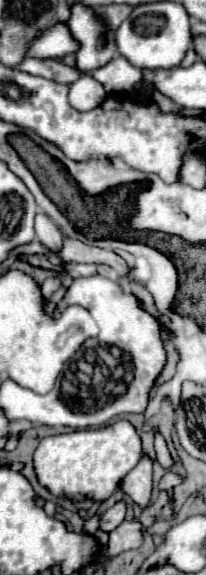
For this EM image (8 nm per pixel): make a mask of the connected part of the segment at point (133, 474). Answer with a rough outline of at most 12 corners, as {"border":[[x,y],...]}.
{"border":[[144,458],[122,480],[122,492],[146,508],[152,460]]}

